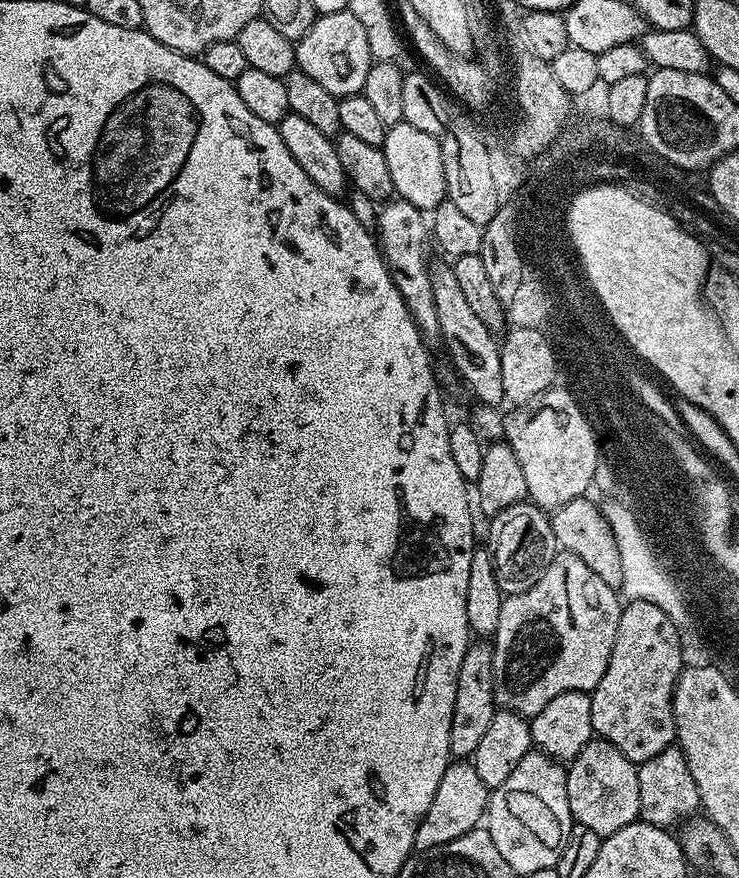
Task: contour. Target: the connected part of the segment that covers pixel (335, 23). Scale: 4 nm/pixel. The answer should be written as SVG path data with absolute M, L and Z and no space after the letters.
M345 10L325 16L317 15L310 30L306 30L306 34L301 40L295 41L295 45L297 69L310 74L310 78L314 78L314 82L320 83L325 90L330 90L332 96L339 98L363 93L366 74L370 74L370 66L374 61L366 42L366 29L352 12Z

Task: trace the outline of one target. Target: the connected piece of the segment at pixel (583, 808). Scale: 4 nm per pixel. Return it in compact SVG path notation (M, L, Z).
M599 738L591 739L577 756L571 757L566 768L566 798L570 798L573 821L603 838L640 819L636 770L637 765L632 764L618 746L610 746L610 742Z

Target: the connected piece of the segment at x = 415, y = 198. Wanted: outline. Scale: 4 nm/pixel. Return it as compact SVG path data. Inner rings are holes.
M401 122L391 125L385 131L382 147L390 169L390 178L394 182L394 193L399 199L410 202L410 206L425 214L431 213L432 209L446 199L446 175L442 166L440 140L437 137Z

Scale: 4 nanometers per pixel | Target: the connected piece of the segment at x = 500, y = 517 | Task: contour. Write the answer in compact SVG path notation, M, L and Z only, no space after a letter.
M531 502L506 506L496 516L491 517L493 566L496 568L498 586L504 594L513 596L519 592L529 592L542 578L546 566L558 554L558 545L549 513Z

